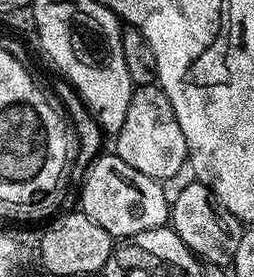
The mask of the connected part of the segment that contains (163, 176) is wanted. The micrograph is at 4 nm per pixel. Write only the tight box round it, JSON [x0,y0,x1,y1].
[114,83,188,182]

